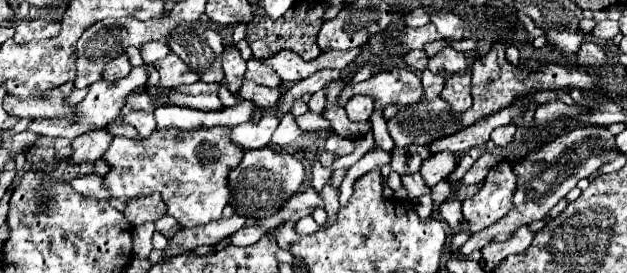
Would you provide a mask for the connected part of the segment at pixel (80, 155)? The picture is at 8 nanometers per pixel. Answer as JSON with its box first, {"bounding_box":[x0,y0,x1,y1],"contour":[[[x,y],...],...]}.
{"bounding_box":[72,129,114,165],"contour":[[[94,129],[94,131],[88,131],[80,137],[76,137],[72,141],[72,165],[78,165],[82,161],[96,161],[104,155],[104,151],[108,149],[108,145],[112,143],[114,135],[108,133],[106,129]]]}

